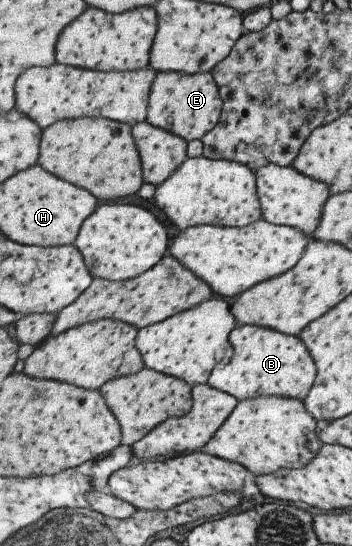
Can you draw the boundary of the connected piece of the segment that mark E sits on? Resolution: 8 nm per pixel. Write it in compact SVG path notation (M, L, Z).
M173 71L157 72L151 85L146 121L154 127L184 138L187 142L201 140L216 127L222 108L223 101L212 72L192 75Z

